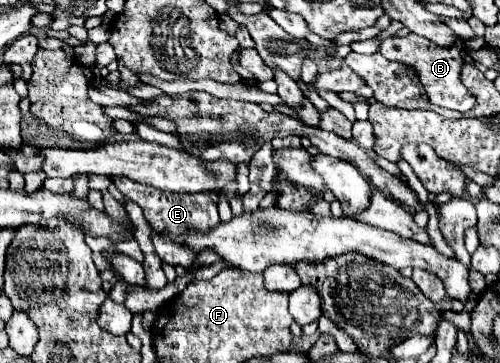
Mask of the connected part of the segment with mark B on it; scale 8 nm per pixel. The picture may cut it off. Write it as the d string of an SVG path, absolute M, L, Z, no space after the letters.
M409 33L401 39L399 37L383 39L379 45L379 53L383 57L389 57L391 61L399 61L399 63L405 63L411 69L415 69L415 73L417 73L417 77L419 77L419 81L421 81L423 89L427 91L427 97L433 105L455 109L455 111L469 111L474 106L475 97L461 81L463 41L457 39L451 47L439 47L433 41L429 41L417 33Z

